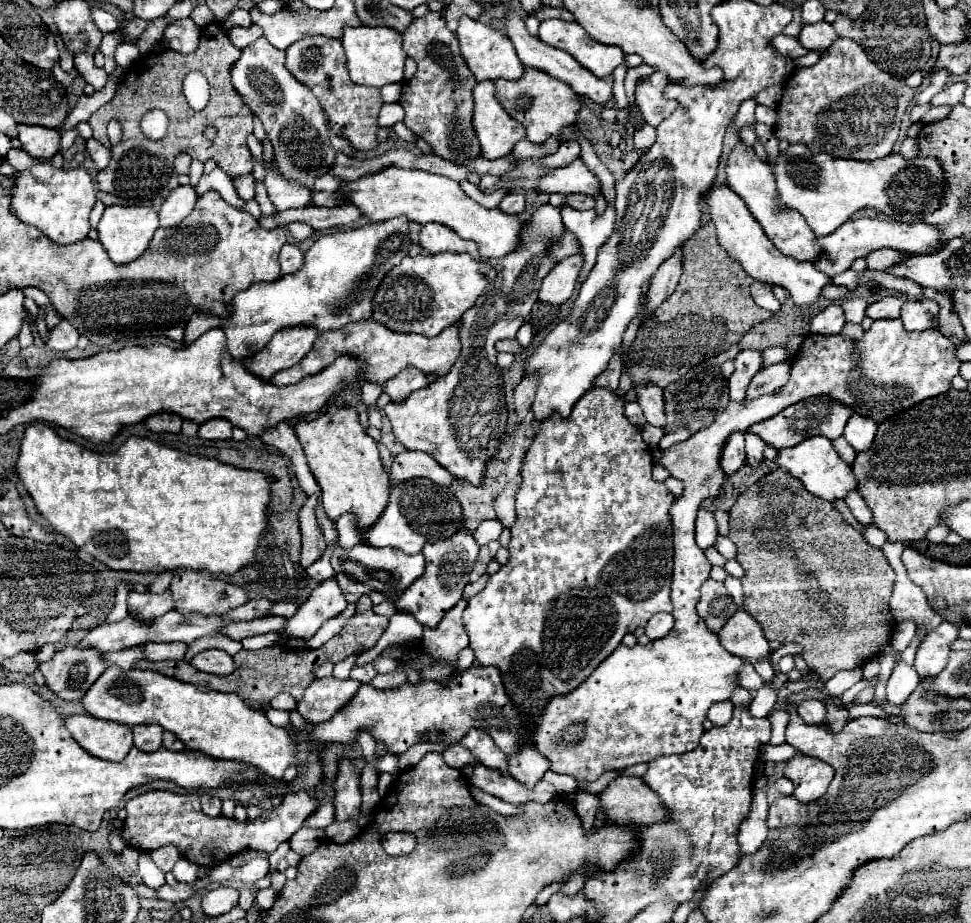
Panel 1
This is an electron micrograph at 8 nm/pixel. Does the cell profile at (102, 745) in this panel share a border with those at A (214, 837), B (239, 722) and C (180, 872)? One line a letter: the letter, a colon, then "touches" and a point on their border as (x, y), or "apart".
A: apart
B: touches (109, 719)
C: apart

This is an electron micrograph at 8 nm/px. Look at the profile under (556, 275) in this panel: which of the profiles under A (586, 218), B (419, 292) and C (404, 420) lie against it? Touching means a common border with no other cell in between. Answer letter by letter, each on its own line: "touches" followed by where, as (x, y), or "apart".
A: touches (580, 269)
B: apart
C: touches (543, 280)

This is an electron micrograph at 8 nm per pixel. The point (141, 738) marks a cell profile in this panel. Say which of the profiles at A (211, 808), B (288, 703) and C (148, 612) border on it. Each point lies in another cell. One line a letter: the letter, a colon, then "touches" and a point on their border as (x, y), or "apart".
A: apart
B: apart
C: apart

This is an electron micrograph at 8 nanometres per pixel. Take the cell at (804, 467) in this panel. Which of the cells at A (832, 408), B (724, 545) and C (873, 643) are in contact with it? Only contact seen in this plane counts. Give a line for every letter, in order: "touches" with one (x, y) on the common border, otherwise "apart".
A: touches (806, 439)
B: apart
C: touches (803, 484)

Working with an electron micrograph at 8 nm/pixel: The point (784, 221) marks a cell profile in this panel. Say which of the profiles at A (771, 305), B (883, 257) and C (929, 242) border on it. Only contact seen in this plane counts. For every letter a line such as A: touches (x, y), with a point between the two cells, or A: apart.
A: apart
B: apart
C: touches (824, 250)

